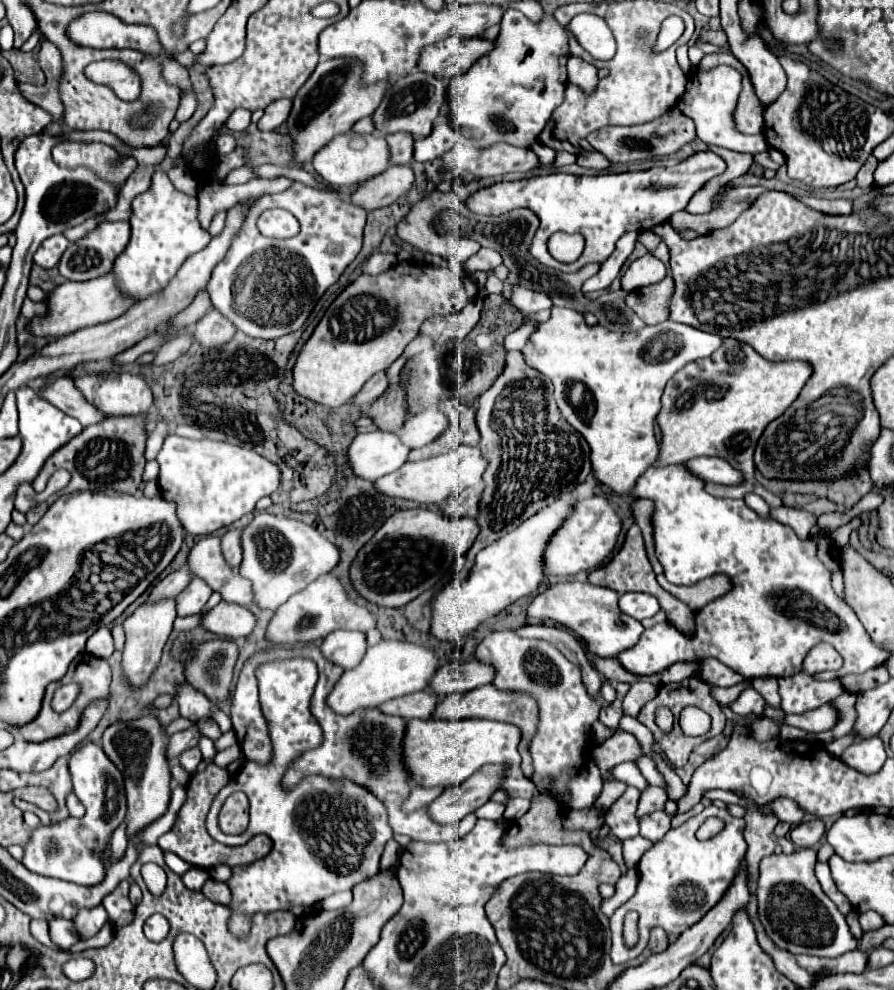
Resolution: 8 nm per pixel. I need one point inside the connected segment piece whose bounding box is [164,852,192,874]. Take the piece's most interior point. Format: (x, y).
(176, 864)

